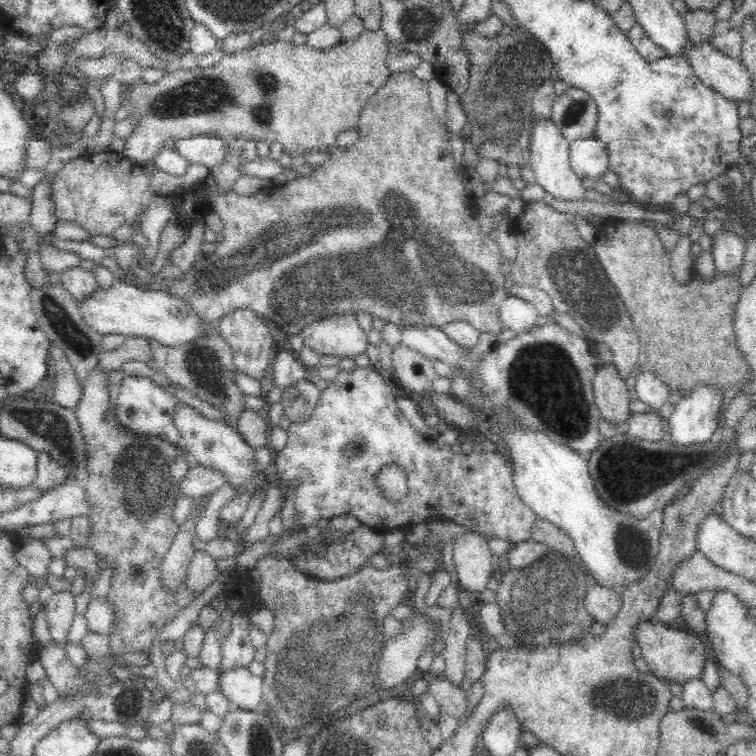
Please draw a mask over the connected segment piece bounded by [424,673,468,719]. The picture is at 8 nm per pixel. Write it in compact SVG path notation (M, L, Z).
M442 674L424 675L428 681L427 691L432 693L436 702L452 716L463 718L468 712L468 698L459 688L455 688L450 682L446 682Z

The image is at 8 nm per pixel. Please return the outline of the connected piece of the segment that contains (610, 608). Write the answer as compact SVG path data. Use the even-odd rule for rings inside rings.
M589 583L583 603L593 621L607 625L620 612L622 597L619 592Z

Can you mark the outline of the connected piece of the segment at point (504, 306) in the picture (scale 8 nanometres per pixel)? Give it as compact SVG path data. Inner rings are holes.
M515 296L506 297L498 308L498 321L502 328L510 328L518 335L534 328L538 318L540 316L533 304Z

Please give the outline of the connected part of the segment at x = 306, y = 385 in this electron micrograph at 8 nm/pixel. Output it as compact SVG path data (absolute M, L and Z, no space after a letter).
M299 380L283 390L281 404L284 407L285 417L292 423L302 423L310 420L316 409L321 391L310 381Z

